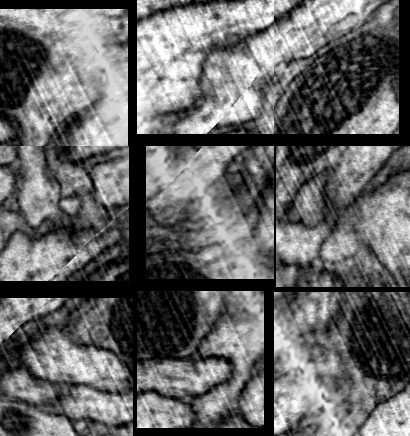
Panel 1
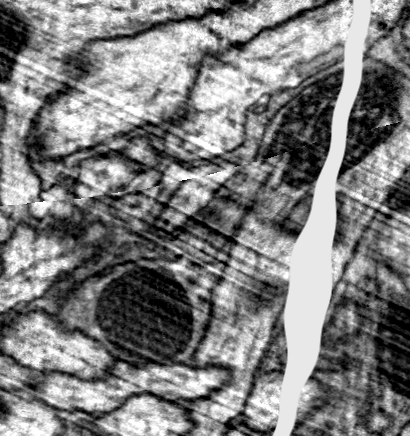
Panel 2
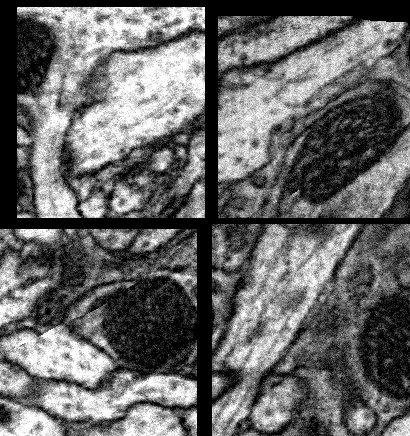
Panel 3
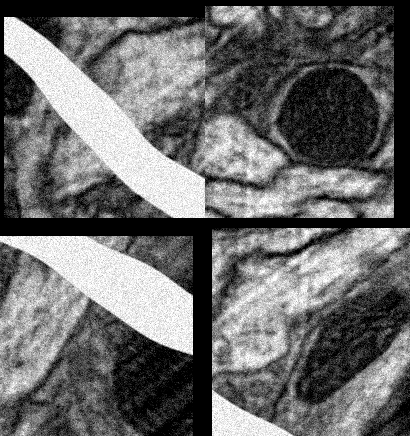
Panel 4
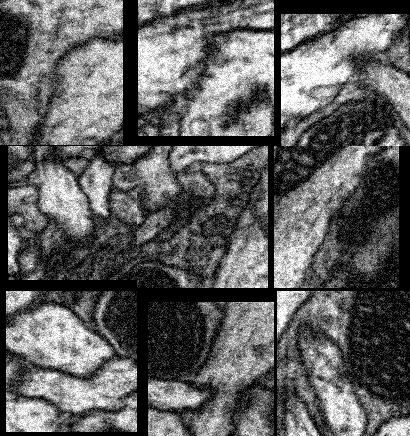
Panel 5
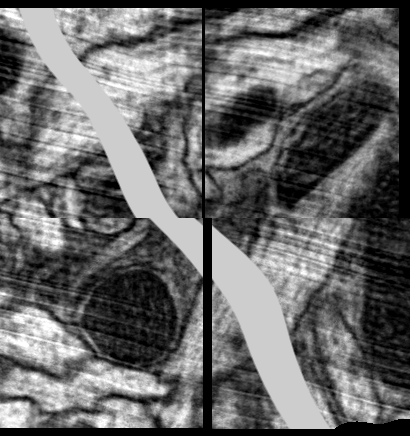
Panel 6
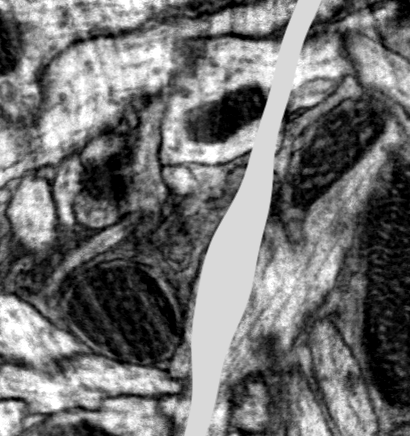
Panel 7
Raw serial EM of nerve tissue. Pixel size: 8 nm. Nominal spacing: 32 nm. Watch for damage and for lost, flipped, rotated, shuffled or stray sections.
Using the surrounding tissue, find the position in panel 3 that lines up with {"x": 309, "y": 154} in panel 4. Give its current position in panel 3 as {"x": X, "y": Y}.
{"x": 131, "y": 359}

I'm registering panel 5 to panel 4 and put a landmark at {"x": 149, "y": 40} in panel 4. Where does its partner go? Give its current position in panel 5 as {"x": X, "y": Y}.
{"x": 115, "y": 46}

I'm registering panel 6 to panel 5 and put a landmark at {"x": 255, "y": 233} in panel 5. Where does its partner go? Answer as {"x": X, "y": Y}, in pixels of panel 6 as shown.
{"x": 282, "y": 221}

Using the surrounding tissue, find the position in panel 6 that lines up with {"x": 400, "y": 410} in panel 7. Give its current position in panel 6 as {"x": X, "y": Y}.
{"x": 404, "y": 394}

